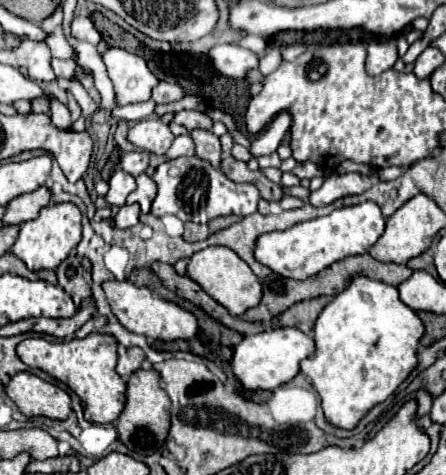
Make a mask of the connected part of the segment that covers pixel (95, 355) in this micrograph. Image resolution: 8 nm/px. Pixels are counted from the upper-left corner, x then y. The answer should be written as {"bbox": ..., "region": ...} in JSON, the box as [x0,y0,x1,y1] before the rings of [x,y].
{"bbox":[16,334,126,424],"region":[[[90,334],[82,340],[70,342],[48,342],[44,338],[26,338],[16,346],[18,358],[30,366],[40,368],[52,378],[72,388],[84,404],[84,418],[88,422],[110,424],[114,422],[126,402],[126,382],[116,374],[116,340],[106,334]]]}

